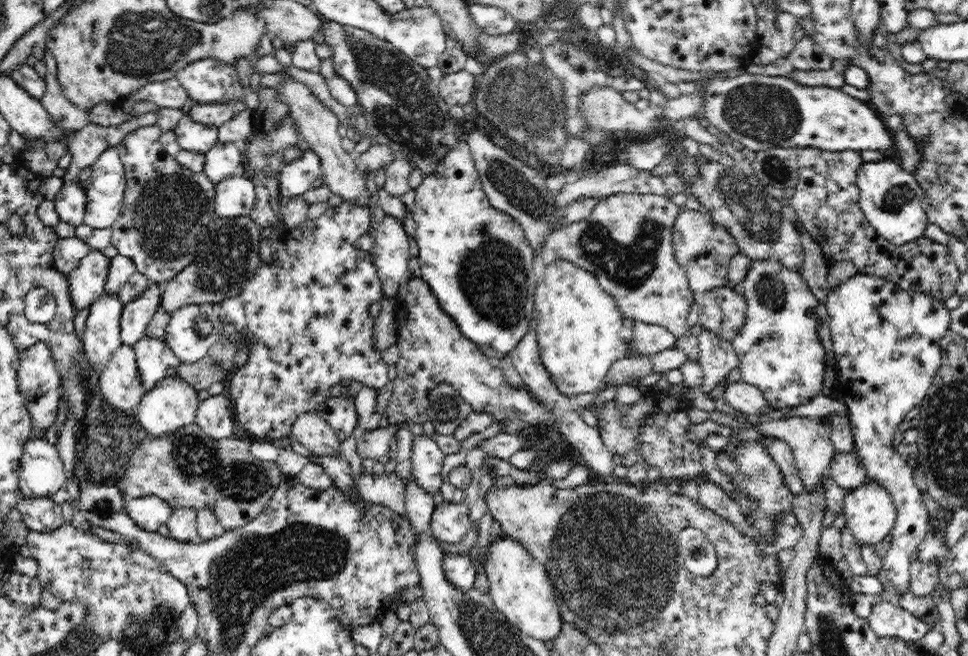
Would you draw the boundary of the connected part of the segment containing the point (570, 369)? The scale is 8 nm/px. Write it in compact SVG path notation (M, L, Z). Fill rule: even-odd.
M565 260L552 262L545 271L540 286L535 288L533 296L534 323L532 330L540 348L539 362L549 374L555 390L564 396L573 397L582 392L597 393L605 384L611 366L624 359L628 352L627 334L623 329L623 314L616 300L598 285L596 277Z

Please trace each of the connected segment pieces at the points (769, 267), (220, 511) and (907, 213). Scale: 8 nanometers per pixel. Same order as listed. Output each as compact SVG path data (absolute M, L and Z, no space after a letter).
M772 258L752 260L746 278L742 280L742 287L747 301L746 321L732 342L740 361L740 380L762 390L772 410L806 404L820 394L826 367L824 348L816 332L820 322L816 307L820 302L812 295L798 271L783 267L780 261Z
M195 423L178 428L175 433L168 434L164 438L149 436L132 454L120 490L127 499L156 496L167 502L173 509L192 508L196 511L200 508L213 509L220 528L225 531L237 529L260 514L278 483L288 477L276 463L260 462L252 456L249 446L250 442L232 439L232 437L214 440L204 434Z
M887 158L878 161L863 161L857 170L857 187L860 193L858 203L861 206L863 215L869 224L876 229L876 232L889 243L899 245L924 235L928 222L923 209L924 201L919 196L921 194L921 186L915 181L912 173L902 168L902 164L897 164Z

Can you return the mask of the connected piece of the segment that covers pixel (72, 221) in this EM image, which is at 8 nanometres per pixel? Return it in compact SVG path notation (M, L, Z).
M76 180L63 184L60 192L55 194L53 202L59 222L68 223L74 227L83 224L87 200L84 189Z

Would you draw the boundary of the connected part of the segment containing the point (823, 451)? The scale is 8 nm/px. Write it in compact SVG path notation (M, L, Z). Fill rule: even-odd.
M790 417L783 420L762 419L759 424L752 424L750 428L755 428L764 437L776 437L788 443L792 449L794 457L795 473L799 482L803 486L804 492L812 492L818 488L822 475L829 474L829 462L836 452L829 437L829 430L821 422L802 417Z

